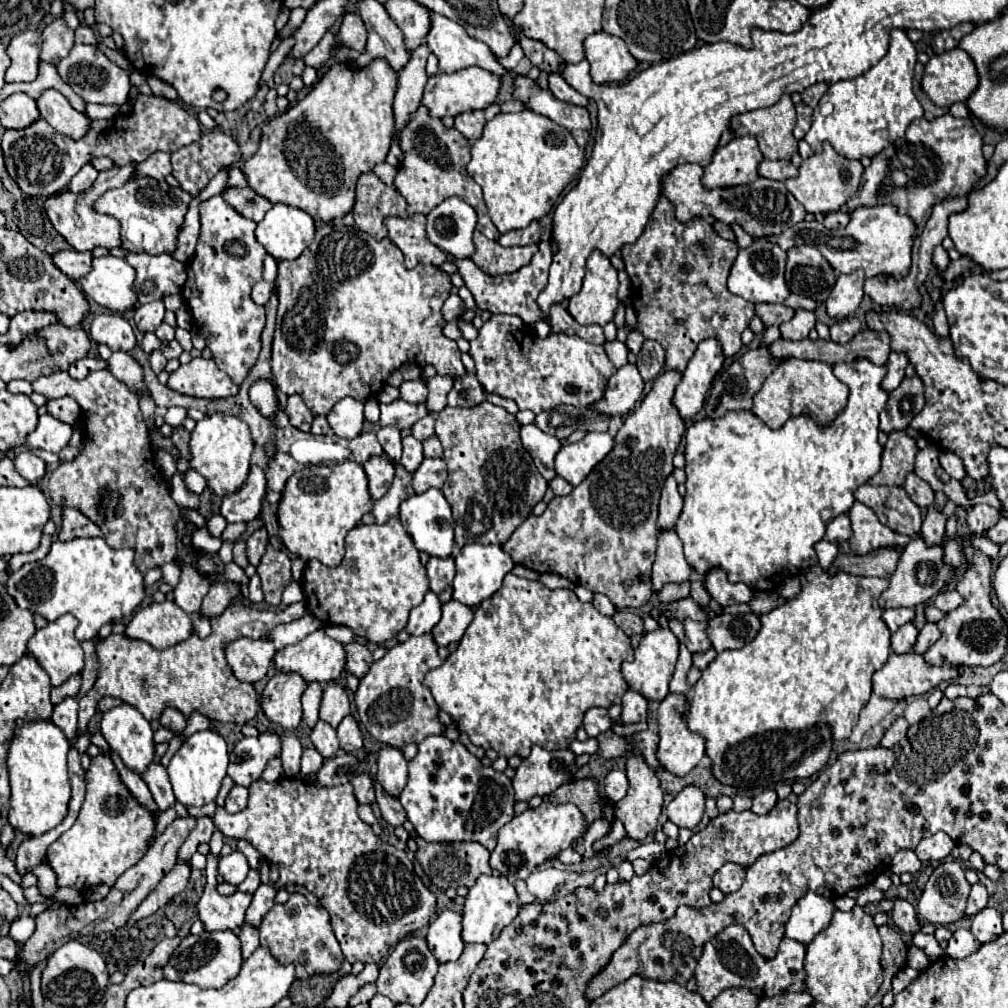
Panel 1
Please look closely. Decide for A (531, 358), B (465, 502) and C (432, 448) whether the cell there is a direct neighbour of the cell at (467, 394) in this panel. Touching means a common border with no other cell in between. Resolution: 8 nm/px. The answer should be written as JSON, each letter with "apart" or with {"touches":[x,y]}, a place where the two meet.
{"A":{"touches":[481,384]},"B":{"touches":[468,407]},"C":"apart"}

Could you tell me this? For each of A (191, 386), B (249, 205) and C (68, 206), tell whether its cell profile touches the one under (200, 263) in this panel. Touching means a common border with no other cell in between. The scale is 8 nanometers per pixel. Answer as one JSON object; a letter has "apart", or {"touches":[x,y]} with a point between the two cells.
{"A":{"touches":[225,372]},"B":{"touches":[236,210]},"C":"apart"}

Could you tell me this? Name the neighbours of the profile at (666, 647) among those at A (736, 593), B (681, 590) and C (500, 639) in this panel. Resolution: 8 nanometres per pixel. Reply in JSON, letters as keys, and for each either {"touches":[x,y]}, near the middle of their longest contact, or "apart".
{"A":"apart","B":"apart","C":{"touches":[622,673]}}

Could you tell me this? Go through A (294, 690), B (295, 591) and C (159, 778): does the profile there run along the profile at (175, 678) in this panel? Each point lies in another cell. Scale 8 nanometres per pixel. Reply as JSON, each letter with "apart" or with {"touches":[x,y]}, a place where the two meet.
{"A":{"touches":[259,702]},"B":{"touches":[294,602]},"C":"apart"}

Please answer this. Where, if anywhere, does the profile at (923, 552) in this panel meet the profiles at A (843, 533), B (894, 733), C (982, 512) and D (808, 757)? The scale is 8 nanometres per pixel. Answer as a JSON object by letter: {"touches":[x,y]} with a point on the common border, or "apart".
{"A":"apart","B":"apart","C":"apart","D":{"touches":[882,592]}}

